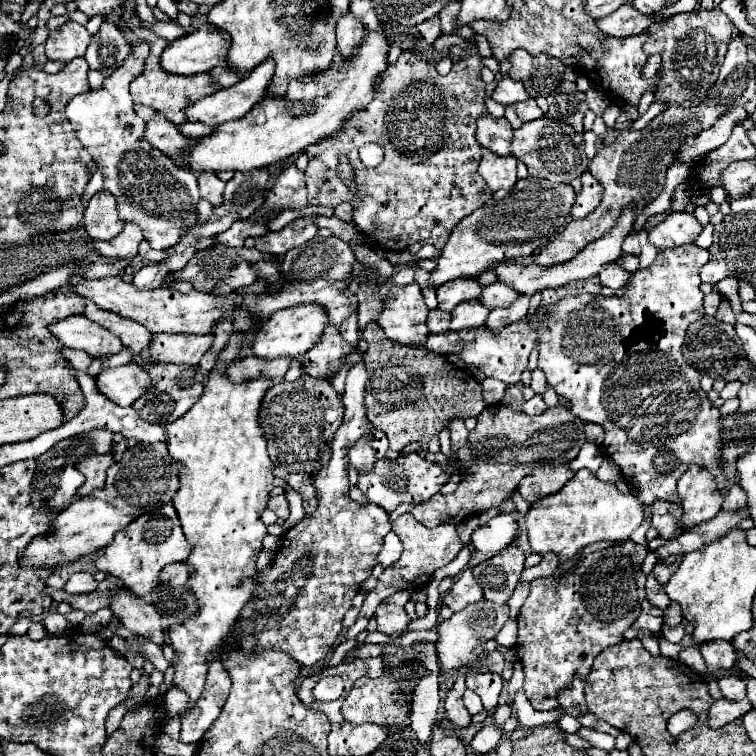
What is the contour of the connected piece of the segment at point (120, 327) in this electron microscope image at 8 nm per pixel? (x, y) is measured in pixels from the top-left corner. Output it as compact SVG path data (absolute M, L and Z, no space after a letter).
M93 301L85 303L83 315L89 321L95 321L101 327L107 327L109 331L113 331L113 335L117 335L121 339L121 343L125 347L129 347L133 353L141 353L149 345L151 333L147 329L143 329L139 323L135 323L131 319L123 319L115 313L109 313L109 311L97 307Z

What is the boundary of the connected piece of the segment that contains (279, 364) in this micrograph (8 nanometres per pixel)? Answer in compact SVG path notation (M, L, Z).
M251 355L249 359L241 359L235 361L229 367L229 377L231 381L239 383L245 379L257 379L257 377L283 377L291 367L291 359L273 359L273 361L265 361L265 359L257 359L255 355Z

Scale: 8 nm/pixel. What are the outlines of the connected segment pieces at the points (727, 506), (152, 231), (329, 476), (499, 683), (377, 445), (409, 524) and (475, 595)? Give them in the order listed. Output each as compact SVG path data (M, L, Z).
M739 483L731 485L729 491L725 491L725 501L723 501L721 509L725 509L725 511L739 511L739 509L743 509L745 505L747 505L747 495L745 495L745 491L741 489L741 485L739 485Z
M133 43L129 59L125 59L125 63L117 67L99 89L73 97L65 113L77 139L101 169L105 189L117 199L119 219L139 225L153 249L169 249L181 239L181 231L193 227L197 221L199 187L195 173L179 169L145 139L145 121L133 111L129 83L141 75L147 57L149 43Z
M365 363L353 365L347 373L343 395L345 419L333 437L331 459L327 467L319 471L315 481L319 499L317 511L311 517L303 517L283 535L271 567L257 571L253 577L257 583L253 599L249 599L245 609L241 609L237 631L233 631L233 639L237 639L245 651L277 649L291 655L303 667L317 665L317 661L325 659L333 649L339 633L343 631L341 619L351 607L351 599L361 591L361 583L377 565L377 555L383 547L383 537L391 531L391 521L387 511L373 503L361 505L359 509L359 505L349 497L347 479L347 453L367 429L363 403L365 383Z
M469 671L465 681L467 681L467 689L475 691L481 697L483 707L487 711L497 707L497 699L499 699L501 689L503 689L503 679L501 679L499 673L477 673L477 671Z
M373 431L369 443L371 443L373 451L375 451L375 457L385 457L385 451L389 449L387 439L385 439L385 433L381 433L381 431Z
M405 513L405 515L401 515L399 519L395 519L395 521L393 521L393 531L397 533L397 537L399 537L401 543L403 543L403 553L401 553L401 557L399 557L393 565L385 567L385 571L383 571L381 577L379 577L377 587L367 593L355 625L353 625L351 629L347 629L347 633L345 633L347 639L357 637L357 635L367 627L369 619L373 617L377 605L379 605L383 599L387 599L389 595L393 595L393 593L397 593L397 591L403 591L403 589L407 589L407 591L425 589L425 587L429 585L431 577L433 577L433 571L435 571L437 567L445 567L447 563L451 563L451 561L457 557L457 553L463 549L463 543L461 543L461 539L459 539L459 535L457 535L455 525L445 523L445 525L439 525L439 527L435 527L435 529L429 529L429 527L421 525L411 513Z
M465 569L463 573L457 575L453 587L451 587L449 593L443 597L443 605L451 607L453 611L461 611L461 609L467 607L469 603L477 603L479 599L483 599L483 589L481 589L481 585L475 581L471 569Z

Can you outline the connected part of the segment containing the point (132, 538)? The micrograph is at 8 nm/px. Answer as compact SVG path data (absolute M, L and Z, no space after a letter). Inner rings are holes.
M171 503L155 509L155 517L141 515L129 527L119 531L111 545L105 547L103 555L97 557L95 567L107 575L119 577L129 591L133 591L143 601L151 601L151 589L161 581L161 569L169 563L183 563L191 555L191 545L187 543L181 523L177 519L177 511Z

